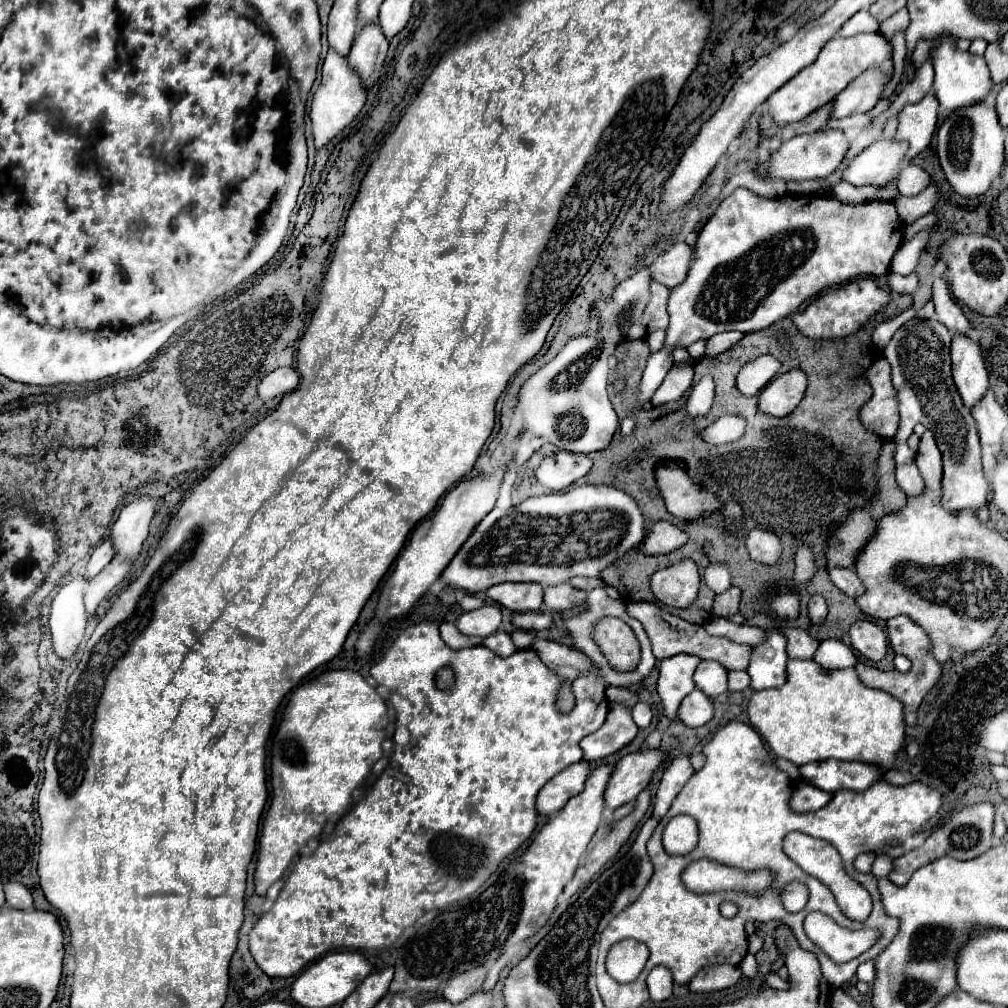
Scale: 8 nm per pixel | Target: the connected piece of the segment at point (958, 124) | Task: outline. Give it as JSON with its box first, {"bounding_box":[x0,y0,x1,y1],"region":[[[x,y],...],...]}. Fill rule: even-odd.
{"bounding_box":[938,102,1004,198],"region":[[[992,102],[976,104],[976,108],[964,108],[964,112],[952,112],[938,128],[938,156],[952,190],[962,198],[982,196],[1002,170],[1004,162],[1004,130],[998,124]]]}

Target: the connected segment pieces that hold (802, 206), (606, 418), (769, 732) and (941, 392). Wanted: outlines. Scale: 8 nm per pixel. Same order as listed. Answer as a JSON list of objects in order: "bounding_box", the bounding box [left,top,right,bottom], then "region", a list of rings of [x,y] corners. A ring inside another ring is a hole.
[{"bounding_box":[638,188,904,406],"region":[[[736,188],[726,200],[722,200],[722,204],[718,206],[718,210],[710,216],[710,220],[706,222],[706,226],[702,228],[700,236],[698,236],[698,242],[696,242],[696,256],[692,260],[692,268],[686,276],[686,280],[672,288],[670,290],[670,300],[668,300],[668,312],[670,312],[670,326],[668,326],[668,334],[666,334],[666,342],[664,346],[658,350],[658,352],[652,352],[650,358],[648,358],[648,366],[644,370],[644,376],[642,376],[642,382],[640,382],[640,400],[638,400],[638,406],[646,404],[652,394],[656,392],[656,388],[662,384],[664,376],[668,374],[668,370],[672,368],[674,364],[674,358],[672,358],[672,350],[674,348],[688,348],[690,344],[694,344],[696,340],[708,340],[710,336],[718,334],[718,332],[730,332],[730,330],[738,330],[738,332],[756,332],[756,330],[762,330],[762,328],[768,328],[772,326],[774,322],[782,320],[784,316],[790,316],[790,314],[796,314],[796,308],[806,302],[808,298],[816,296],[818,292],[822,292],[824,288],[832,288],[840,282],[848,282],[852,278],[858,278],[858,276],[882,276],[882,274],[888,274],[890,270],[890,260],[894,256],[894,252],[898,250],[898,246],[902,244],[902,234],[904,234],[904,224],[902,220],[898,218],[896,214],[896,208],[894,208],[894,202],[880,202],[880,200],[872,200],[872,202],[864,202],[864,204],[842,204],[838,202],[836,198],[832,196],[818,196],[818,194],[812,194],[812,196],[782,196],[782,198],[762,198],[754,192],[750,192],[748,188]]]},{"bounding_box":[518,266,652,454],"region":[[[644,266],[634,276],[630,276],[622,284],[618,284],[618,288],[612,294],[612,306],[602,314],[602,322],[598,324],[598,328],[592,330],[590,334],[582,334],[578,338],[568,340],[568,344],[558,352],[558,356],[554,360],[550,360],[546,366],[542,366],[536,374],[532,374],[526,380],[526,384],[520,390],[520,398],[518,398],[518,410],[522,412],[526,432],[532,432],[534,436],[540,436],[546,442],[552,442],[554,446],[568,450],[568,452],[590,454],[590,452],[608,448],[608,444],[618,428],[618,416],[608,400],[608,390],[606,390],[608,356],[616,350],[616,346],[620,344],[620,338],[628,334],[628,328],[636,320],[642,318],[644,308],[650,300],[650,282],[652,282],[652,270],[650,270],[650,266]]]},{"bounding_box":[748,660,904,770],"region":[[[788,660],[786,672],[788,678],[784,686],[754,692],[748,702],[750,724],[776,756],[786,758],[796,766],[830,758],[872,762],[882,766],[882,770],[888,770],[892,766],[894,756],[904,742],[902,704],[898,700],[888,696],[884,690],[864,686],[854,668],[826,670],[814,660]]]},{"bounding_box":[882,320,988,514],"region":[[[910,320],[906,322],[882,350],[884,358],[892,366],[892,384],[898,398],[900,428],[892,438],[896,450],[894,458],[898,464],[910,462],[910,448],[906,444],[914,424],[924,424],[934,432],[936,444],[942,452],[944,476],[942,476],[942,508],[948,512],[970,510],[978,514],[988,504],[988,482],[982,476],[980,466],[980,444],[976,422],[970,410],[964,408],[950,374],[950,342],[952,334],[944,324],[932,320]]]}]

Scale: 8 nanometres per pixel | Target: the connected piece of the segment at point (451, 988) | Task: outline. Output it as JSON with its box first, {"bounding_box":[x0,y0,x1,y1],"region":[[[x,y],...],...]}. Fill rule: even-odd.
{"bounding_box":[442,966,488,1002],"region":[[[484,966],[472,968],[472,970],[452,978],[452,980],[448,980],[446,988],[442,990],[442,996],[446,1000],[452,1000],[452,1002],[462,1002],[482,988],[482,984],[486,980],[486,974],[488,974],[488,970]]]}

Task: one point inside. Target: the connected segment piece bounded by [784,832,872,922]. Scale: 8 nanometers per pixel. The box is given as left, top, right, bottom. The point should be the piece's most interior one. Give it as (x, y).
(816, 857)

